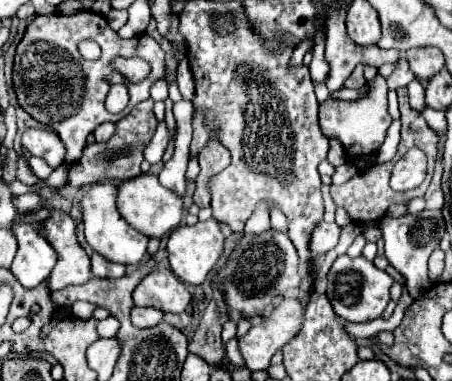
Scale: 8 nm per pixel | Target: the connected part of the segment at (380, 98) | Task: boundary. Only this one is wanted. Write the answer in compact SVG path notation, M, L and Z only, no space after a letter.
M377 75L371 83L369 83L369 91L365 97L359 97L355 101L335 101L335 99L327 99L321 107L319 107L319 123L321 129L325 133L325 137L337 137L349 159L359 159L363 155L371 155L379 149L379 145L385 141L387 129L391 125L391 115L387 113L387 85L385 85L385 77Z

